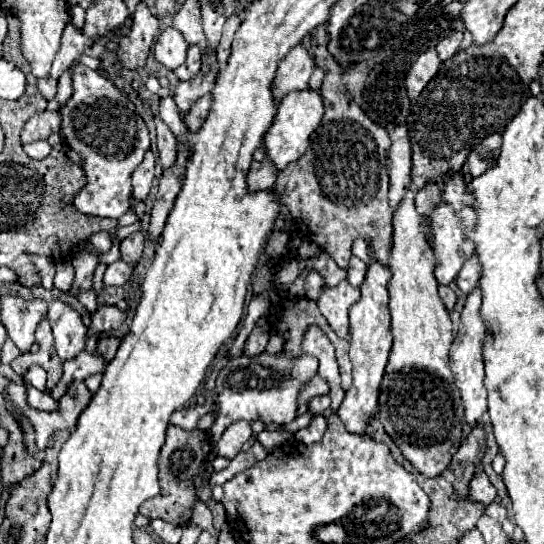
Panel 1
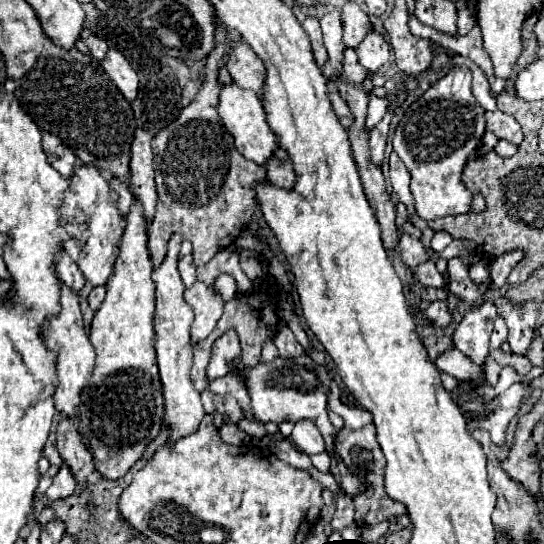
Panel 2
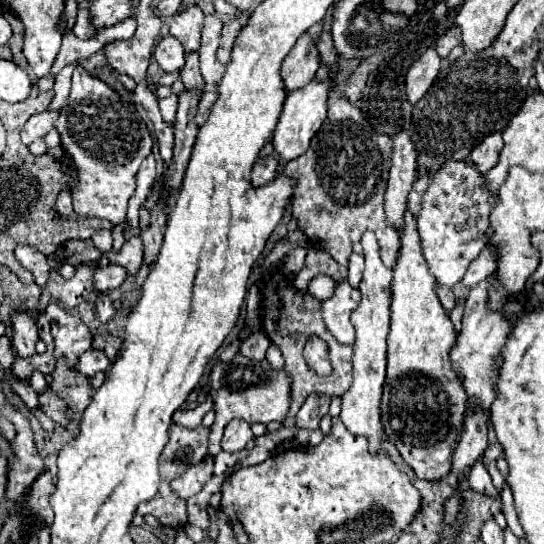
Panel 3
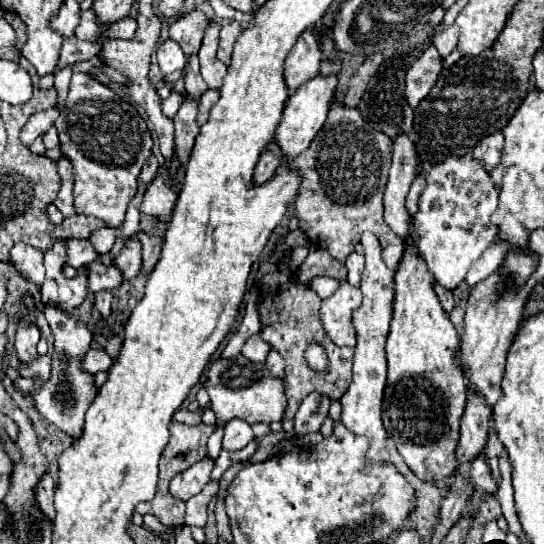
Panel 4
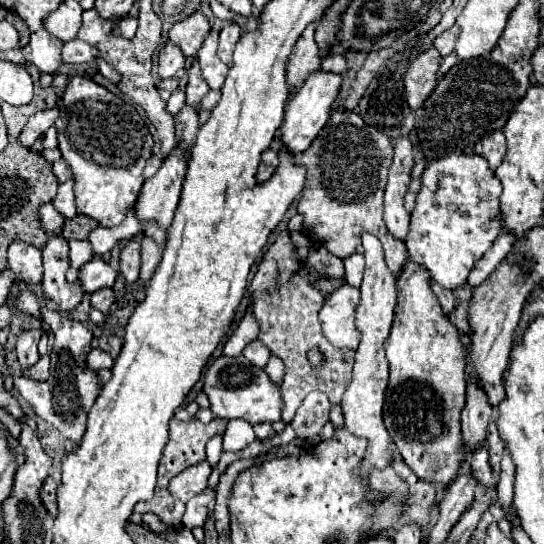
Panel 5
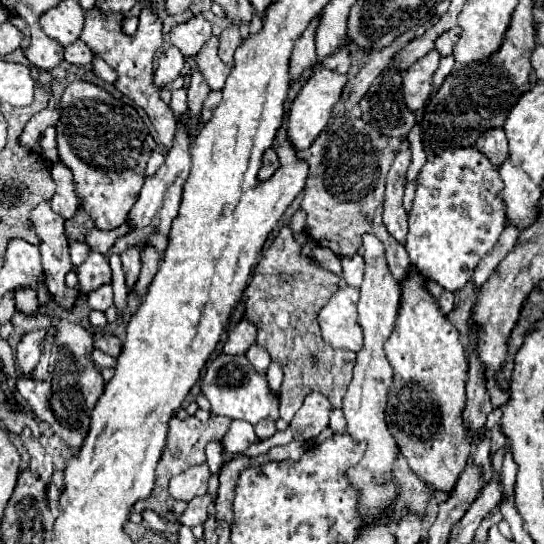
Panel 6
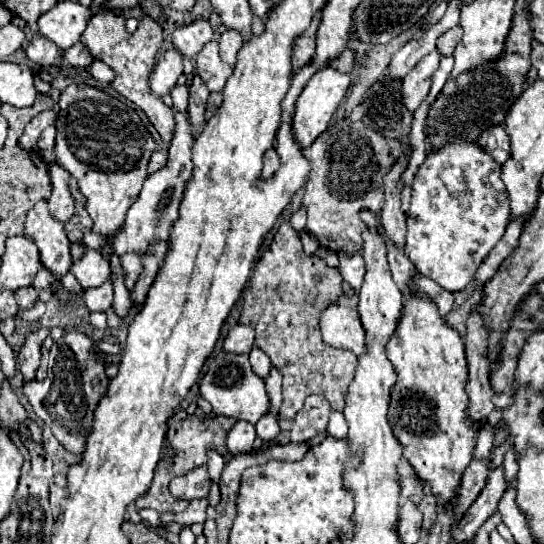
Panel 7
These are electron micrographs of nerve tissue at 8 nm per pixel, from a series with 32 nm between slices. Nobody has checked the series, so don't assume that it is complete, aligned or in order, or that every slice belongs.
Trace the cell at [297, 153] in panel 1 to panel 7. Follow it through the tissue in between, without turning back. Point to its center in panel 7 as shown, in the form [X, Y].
[320, 99]

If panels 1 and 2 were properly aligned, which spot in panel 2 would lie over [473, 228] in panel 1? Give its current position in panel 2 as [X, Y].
[70, 228]

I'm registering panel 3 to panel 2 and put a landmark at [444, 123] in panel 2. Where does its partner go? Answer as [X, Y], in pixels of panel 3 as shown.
[99, 123]

